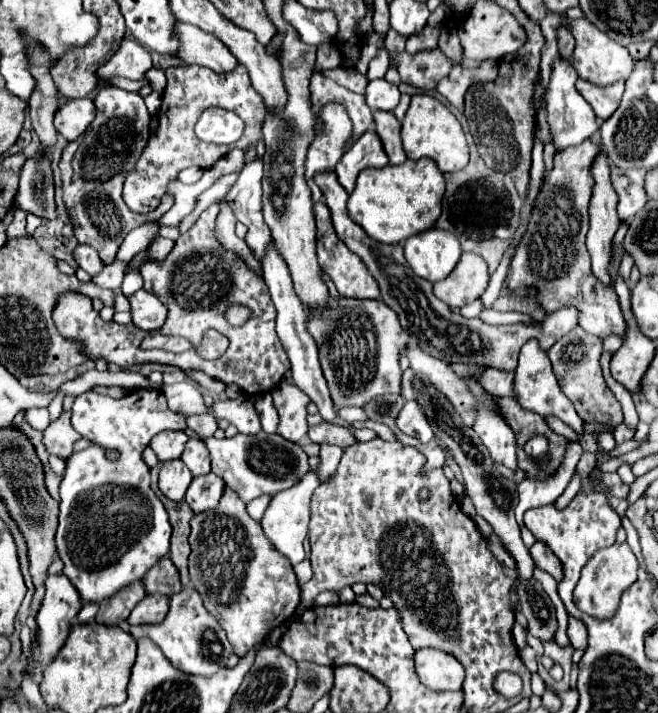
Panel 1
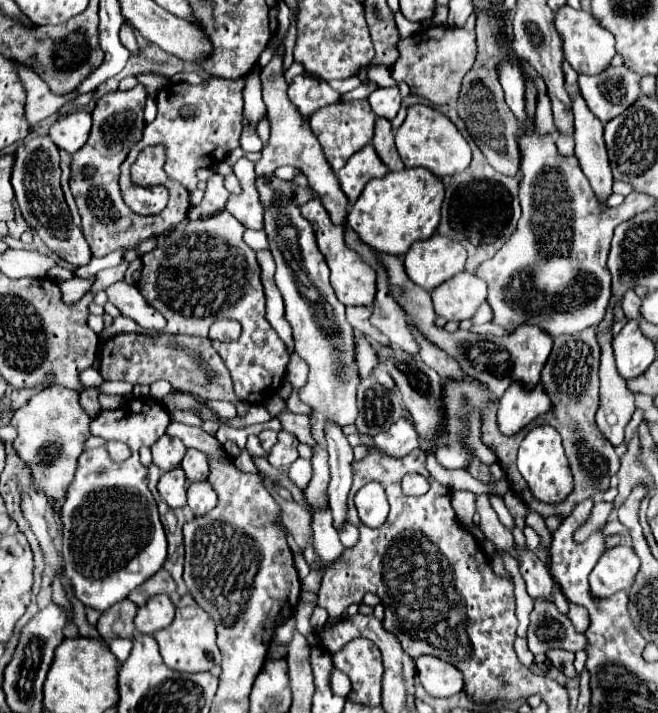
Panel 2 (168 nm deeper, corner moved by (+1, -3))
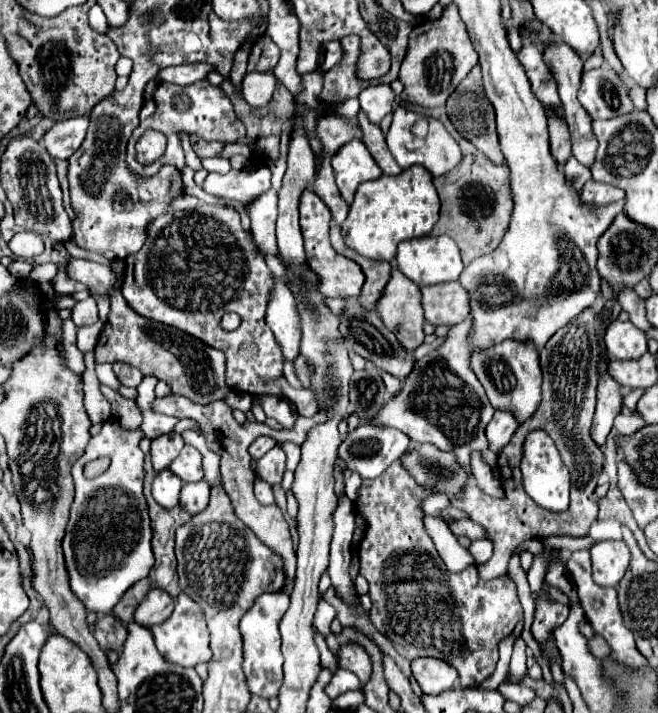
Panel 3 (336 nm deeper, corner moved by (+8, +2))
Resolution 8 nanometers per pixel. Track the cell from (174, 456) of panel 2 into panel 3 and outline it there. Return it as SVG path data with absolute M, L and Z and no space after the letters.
M167 433L151 441L151 461L155 471L163 471L181 453L183 439L179 433Z

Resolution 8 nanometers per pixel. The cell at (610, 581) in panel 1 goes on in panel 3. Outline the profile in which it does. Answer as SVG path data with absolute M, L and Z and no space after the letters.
M597 541L591 547L593 581L601 587L615 587L625 575L631 553L625 541Z

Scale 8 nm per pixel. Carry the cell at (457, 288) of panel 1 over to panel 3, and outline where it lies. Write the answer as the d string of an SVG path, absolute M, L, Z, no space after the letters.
M459 281L421 287L425 319L431 325L455 325L469 315L469 293Z

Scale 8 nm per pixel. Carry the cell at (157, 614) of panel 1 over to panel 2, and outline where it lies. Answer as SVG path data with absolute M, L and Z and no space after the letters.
M152 596L142 608L138 608L138 614L134 618L136 630L142 634L154 634L168 624L172 624L176 614L176 606L170 600L170 596Z

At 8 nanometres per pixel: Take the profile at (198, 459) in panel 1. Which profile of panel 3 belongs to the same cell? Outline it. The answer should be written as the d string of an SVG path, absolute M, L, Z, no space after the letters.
M189 445L181 449L181 455L169 465L169 469L183 481L201 481L203 479L203 469L201 469L201 453Z

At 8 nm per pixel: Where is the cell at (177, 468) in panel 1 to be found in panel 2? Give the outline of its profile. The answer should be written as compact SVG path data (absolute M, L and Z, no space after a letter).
M174 468L160 476L158 492L170 508L182 508L186 504L186 474L182 468Z

